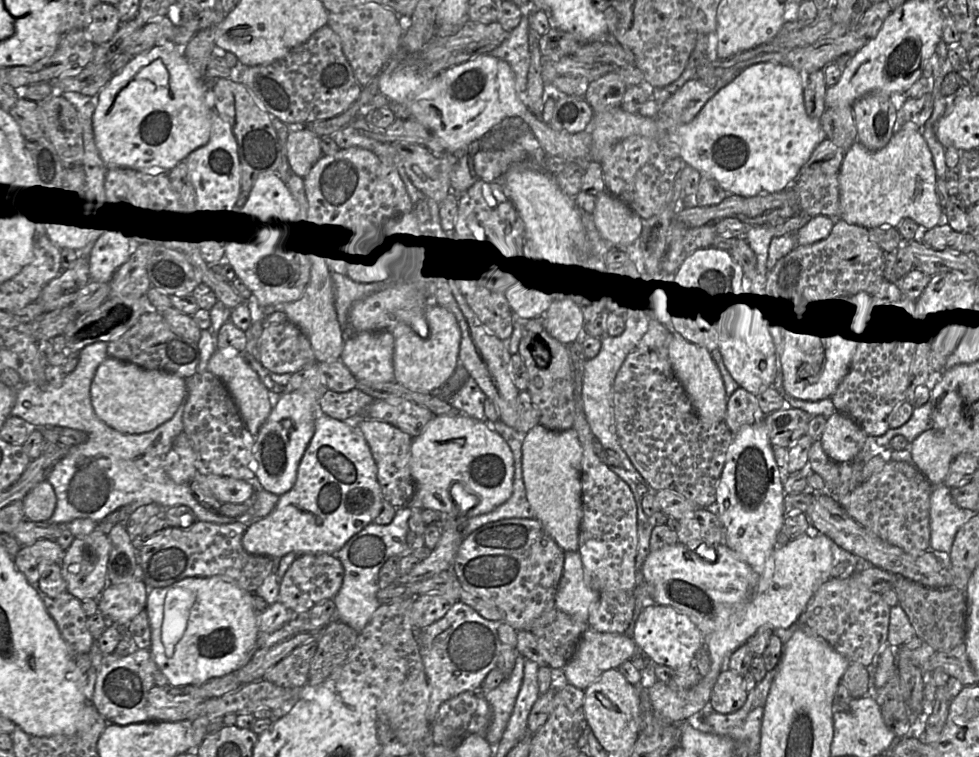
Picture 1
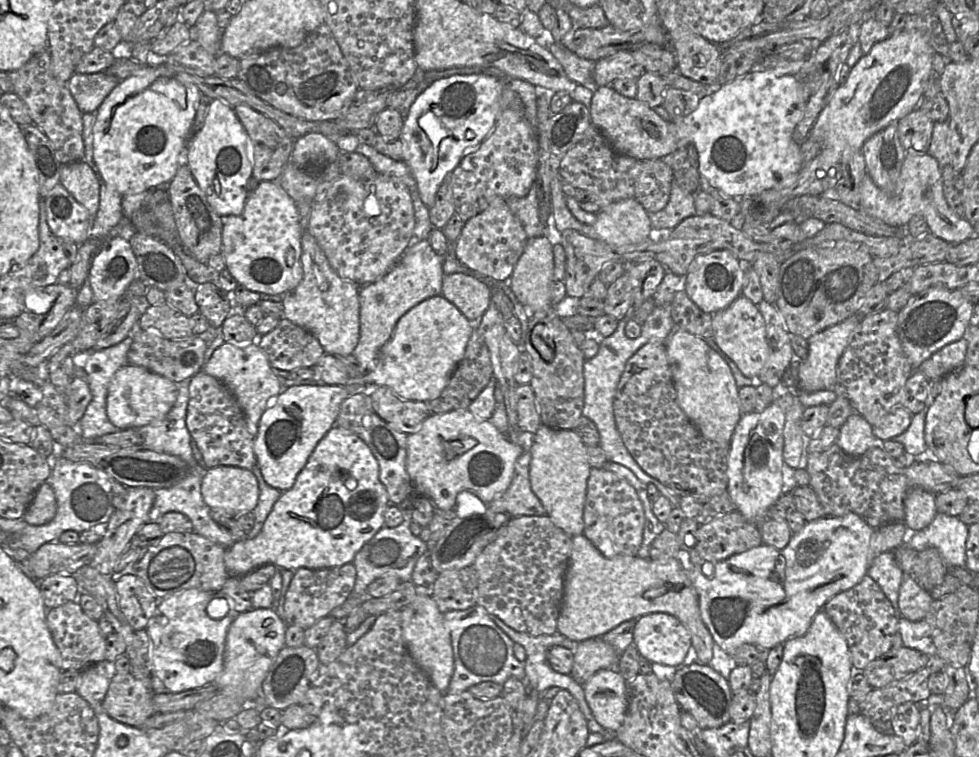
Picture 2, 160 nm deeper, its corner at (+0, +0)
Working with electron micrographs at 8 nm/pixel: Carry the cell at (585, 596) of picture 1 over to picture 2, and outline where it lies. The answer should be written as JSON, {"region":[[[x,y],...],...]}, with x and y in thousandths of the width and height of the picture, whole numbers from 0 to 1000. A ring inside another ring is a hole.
{"region":[[[596,705],[584,709],[583,731],[576,760],[575,786],[569,815],[569,835],[585,848],[593,848],[602,843],[615,841],[637,820],[651,819],[664,810],[682,810],[693,816],[704,834],[707,851],[706,868],[716,877],[724,877],[728,868],[730,848],[716,816],[712,782],[700,748],[701,738],[691,736],[666,740],[631,733],[619,737]]]}

